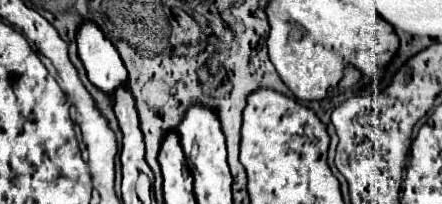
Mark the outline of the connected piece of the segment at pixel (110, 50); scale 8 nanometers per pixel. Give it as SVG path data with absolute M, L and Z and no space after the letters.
M91 22L81 24L77 44L91 84L113 98L115 90L127 84L127 70L115 46L103 36L99 26Z

